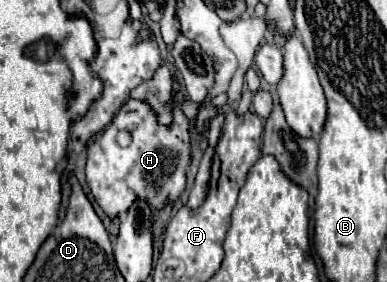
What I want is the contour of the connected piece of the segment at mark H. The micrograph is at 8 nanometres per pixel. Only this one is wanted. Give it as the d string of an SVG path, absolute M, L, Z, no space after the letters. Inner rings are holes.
M128 99L110 125L106 125L106 129L88 145L86 181L96 203L110 219L126 213L136 199L144 199L152 211L160 211L184 193L190 155L190 121L178 103L172 103L172 123L162 125L158 123L158 113L154 113L146 101ZM124 129L132 135L128 147L120 147L116 141L116 135Z

